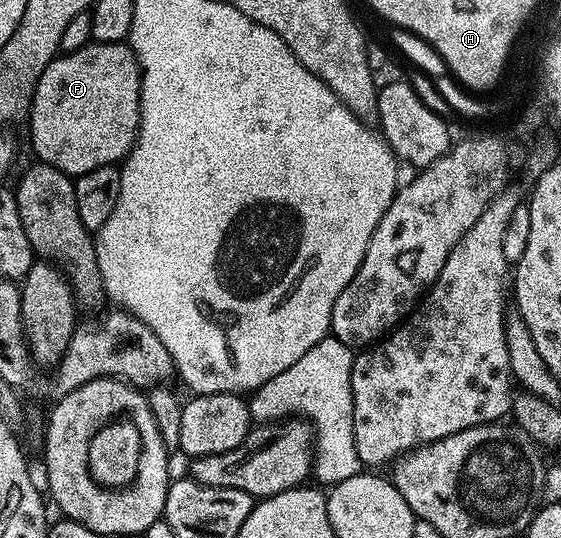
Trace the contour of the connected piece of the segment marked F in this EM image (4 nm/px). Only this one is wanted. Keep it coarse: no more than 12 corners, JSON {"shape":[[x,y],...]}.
{"shape":[[90,42],[43,70],[36,159],[70,178],[137,140],[141,67]]}

